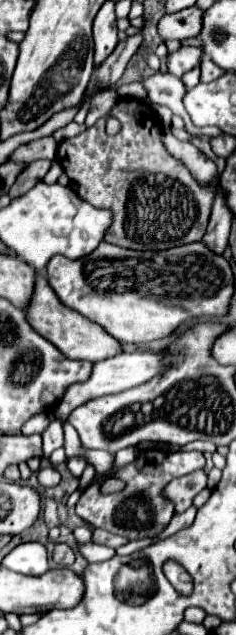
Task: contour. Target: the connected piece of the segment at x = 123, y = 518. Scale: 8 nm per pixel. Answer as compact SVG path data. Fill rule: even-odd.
M147 449L147 451L139 451L139 455L135 457L133 463L119 467L117 471L113 471L113 461L115 455L111 453L101 453L101 451L93 451L93 453L85 453L85 461L89 465L95 467L95 477L97 481L87 487L83 491L83 495L77 501L77 515L87 521L89 525L97 527L97 529L105 529L109 533L121 535L129 541L133 539L145 539L145 537L157 537L171 521L173 517L173 503L163 497L163 489L165 485L181 475L187 475L195 469L203 469L205 467L205 457L199 451L165 451L165 449ZM109 477L121 479L125 483L125 487L117 493L101 493L101 483Z

